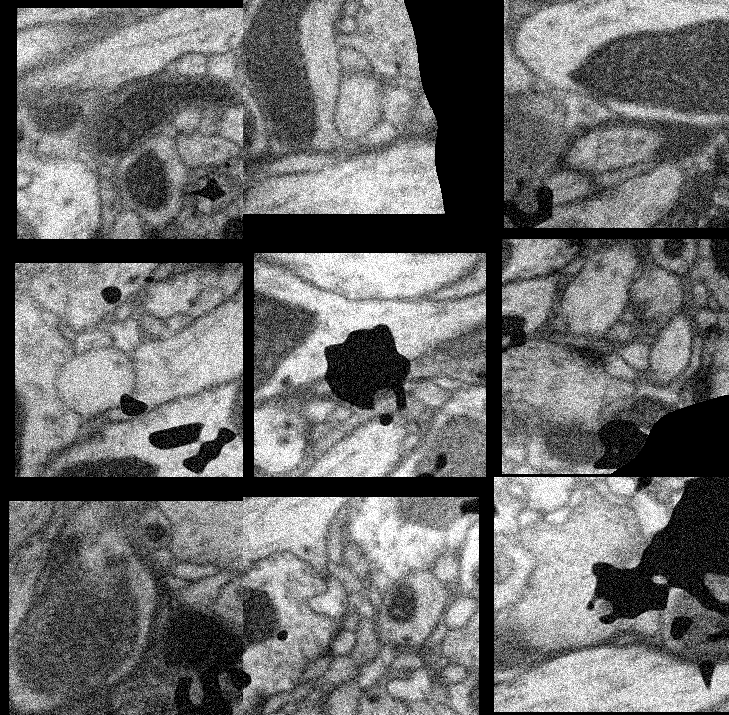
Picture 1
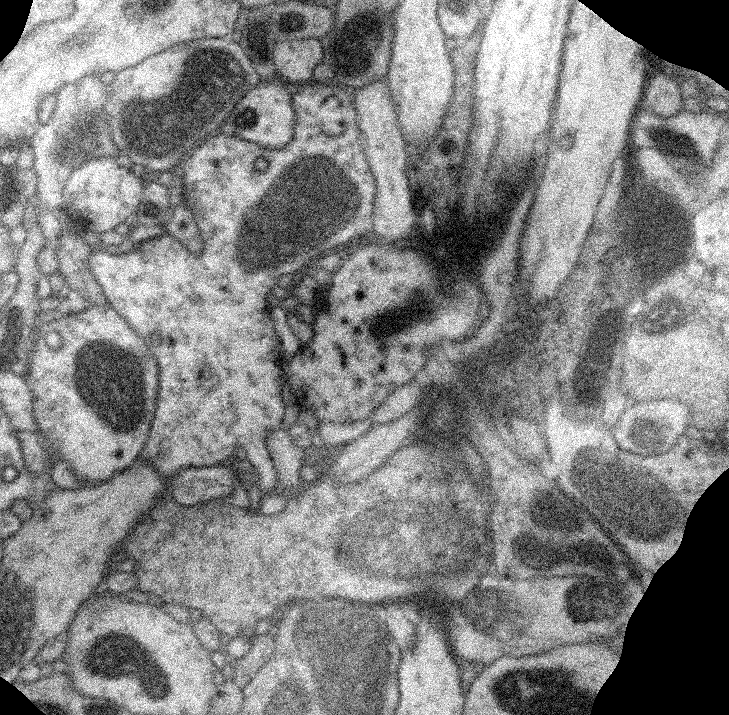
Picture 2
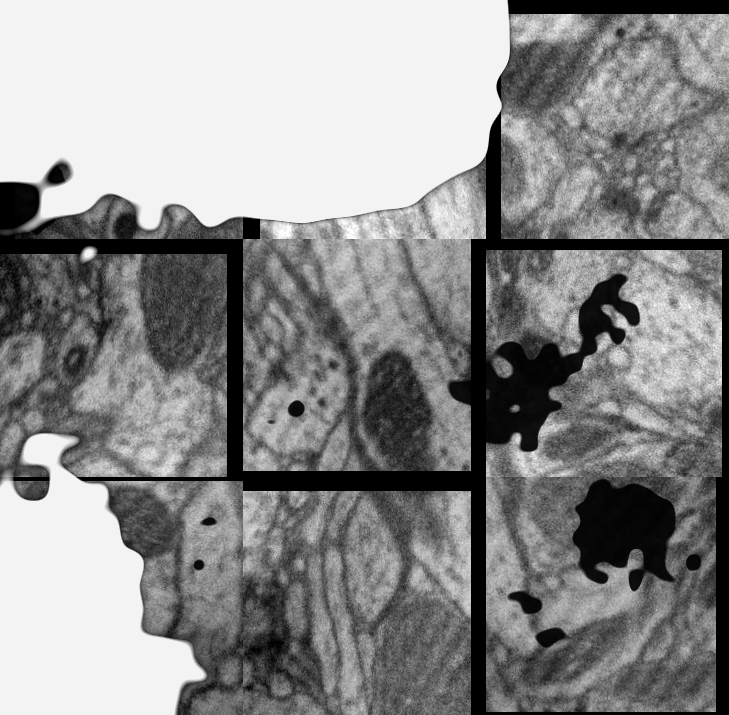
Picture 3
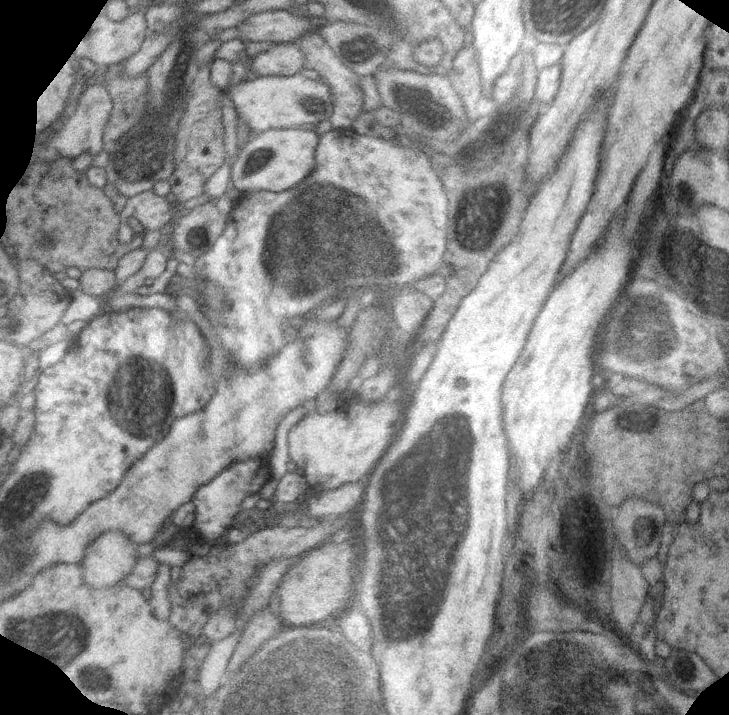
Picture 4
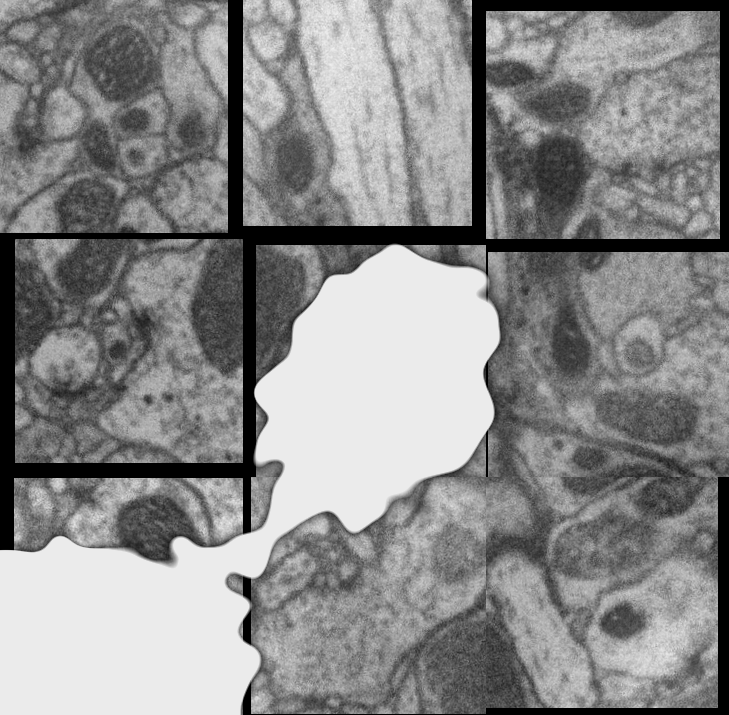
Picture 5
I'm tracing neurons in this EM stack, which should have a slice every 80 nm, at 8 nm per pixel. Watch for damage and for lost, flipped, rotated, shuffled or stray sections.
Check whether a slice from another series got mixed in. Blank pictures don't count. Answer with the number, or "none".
none

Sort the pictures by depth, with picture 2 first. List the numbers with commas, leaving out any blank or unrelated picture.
2, 5, 3, 4, 1

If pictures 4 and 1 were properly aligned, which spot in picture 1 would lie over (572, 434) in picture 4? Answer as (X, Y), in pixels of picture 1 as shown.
(579, 648)

